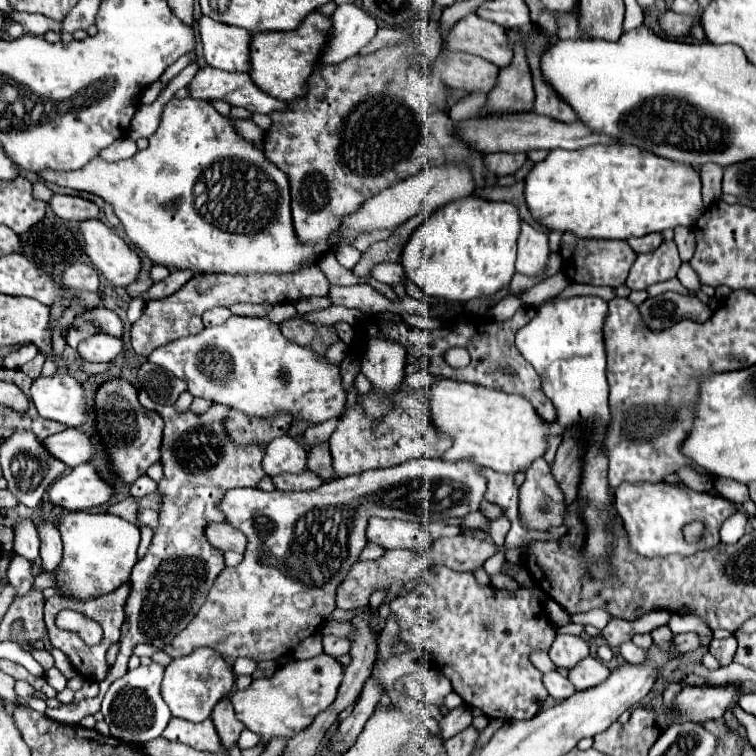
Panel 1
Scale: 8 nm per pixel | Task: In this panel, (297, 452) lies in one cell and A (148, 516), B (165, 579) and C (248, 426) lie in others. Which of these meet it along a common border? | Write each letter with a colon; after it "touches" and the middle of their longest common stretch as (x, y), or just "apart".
A: apart
B: touches (261, 462)
C: touches (275, 438)

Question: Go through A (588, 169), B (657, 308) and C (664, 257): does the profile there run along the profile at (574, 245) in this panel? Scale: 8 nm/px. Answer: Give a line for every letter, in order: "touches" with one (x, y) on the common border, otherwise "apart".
A: touches (593, 239)
B: apart
C: touches (630, 268)

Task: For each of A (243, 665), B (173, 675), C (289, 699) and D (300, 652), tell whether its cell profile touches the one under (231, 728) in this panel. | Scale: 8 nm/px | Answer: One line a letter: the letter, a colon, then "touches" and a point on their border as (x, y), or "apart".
A: apart
B: touches (216, 704)
C: touches (235, 712)
D: apart

